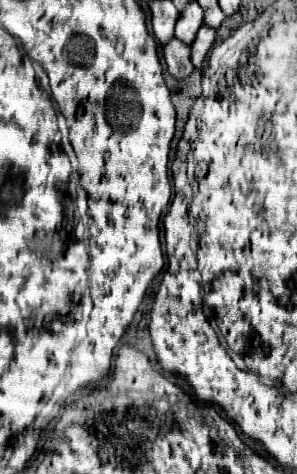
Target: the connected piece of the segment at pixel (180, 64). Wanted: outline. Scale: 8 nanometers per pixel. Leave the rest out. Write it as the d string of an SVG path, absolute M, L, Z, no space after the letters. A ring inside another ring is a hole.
M173 38L169 44L165 44L165 62L167 62L167 68L169 68L169 74L177 80L183 80L187 76L191 76L191 72L195 70L193 62L191 62L191 48Z

